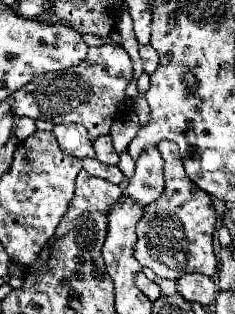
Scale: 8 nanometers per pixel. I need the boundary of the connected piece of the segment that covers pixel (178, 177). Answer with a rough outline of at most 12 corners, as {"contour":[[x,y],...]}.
{"contour":[[160,142],[164,192],[144,206],[134,258],[156,276],[214,278],[216,210]]}

